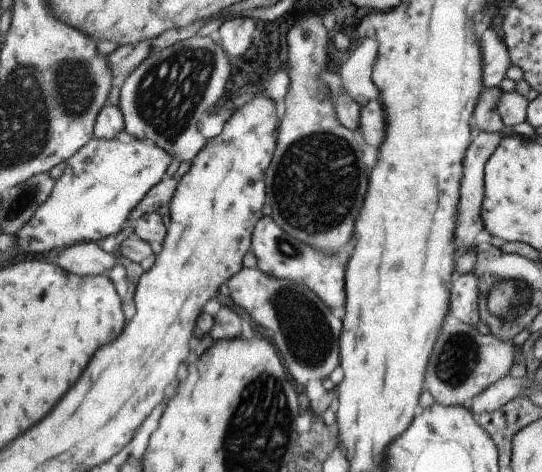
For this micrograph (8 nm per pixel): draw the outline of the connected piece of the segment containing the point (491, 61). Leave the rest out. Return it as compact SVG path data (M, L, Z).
M491 27L480 35L480 47L482 47L482 85L484 88L497 86L505 77L506 69L511 63L509 51L503 39L498 37Z

